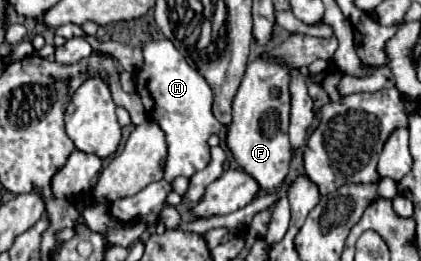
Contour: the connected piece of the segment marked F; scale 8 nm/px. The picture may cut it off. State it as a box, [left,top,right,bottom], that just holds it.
[227,57,291,189]

